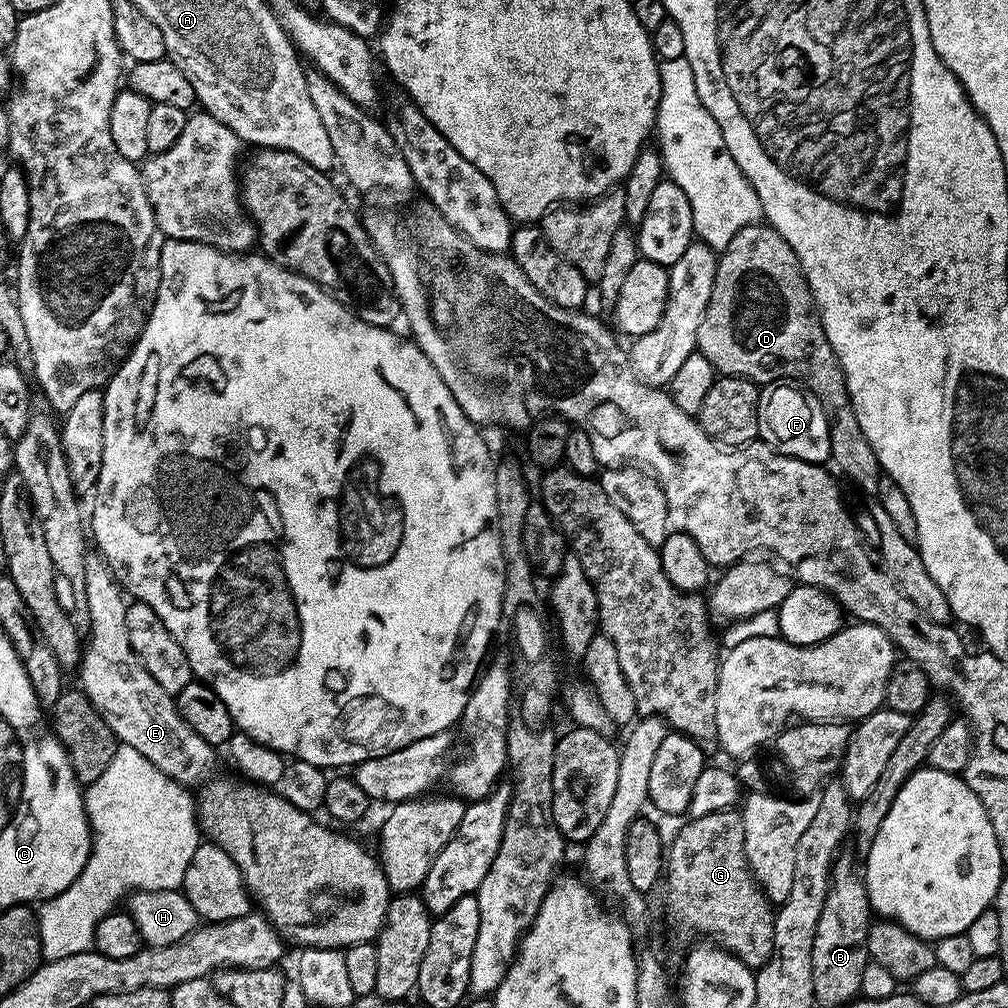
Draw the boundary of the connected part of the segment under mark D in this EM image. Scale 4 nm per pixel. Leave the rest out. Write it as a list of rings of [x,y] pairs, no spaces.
[[[757,222],[746,226],[734,236],[730,246],[726,246],[719,253],[716,262],[714,290],[710,290],[710,306],[706,306],[706,314],[702,314],[702,326],[698,326],[698,342],[696,346],[700,353],[713,364],[717,373],[725,376],[744,376],[747,380],[755,382],[757,386],[767,386],[773,382],[799,382],[803,385],[807,391],[818,398],[818,402],[823,406],[824,413],[828,419],[830,450],[832,451],[831,463],[836,463],[862,491],[868,492],[868,494],[875,494],[882,475],[880,463],[874,454],[874,450],[870,450],[870,442],[866,442],[866,434],[862,430],[862,426],[858,426],[856,412],[852,409],[852,405],[848,403],[848,384],[844,381],[840,363],[837,362],[834,350],[826,338],[826,330],[822,326],[820,316],[816,313],[816,303],[812,301],[812,291],[808,288],[808,283],[804,281],[804,272],[800,268],[796,252],[790,246],[790,242],[786,242],[786,238],[782,238],[782,234],[778,234],[778,230],[774,230],[771,224]]]

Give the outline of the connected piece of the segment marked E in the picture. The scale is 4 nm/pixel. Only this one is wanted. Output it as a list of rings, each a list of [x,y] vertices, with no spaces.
[[[88,550],[84,558],[86,574],[83,591],[88,603],[88,632],[86,628],[86,643],[78,669],[79,687],[120,744],[138,750],[142,758],[154,762],[158,770],[179,784],[203,785],[216,764],[217,749],[190,730],[176,709],[174,697],[162,690],[162,686],[158,686],[158,682],[154,682],[154,678],[150,678],[140,665],[126,634],[126,596],[104,563],[104,557],[95,550]]]

